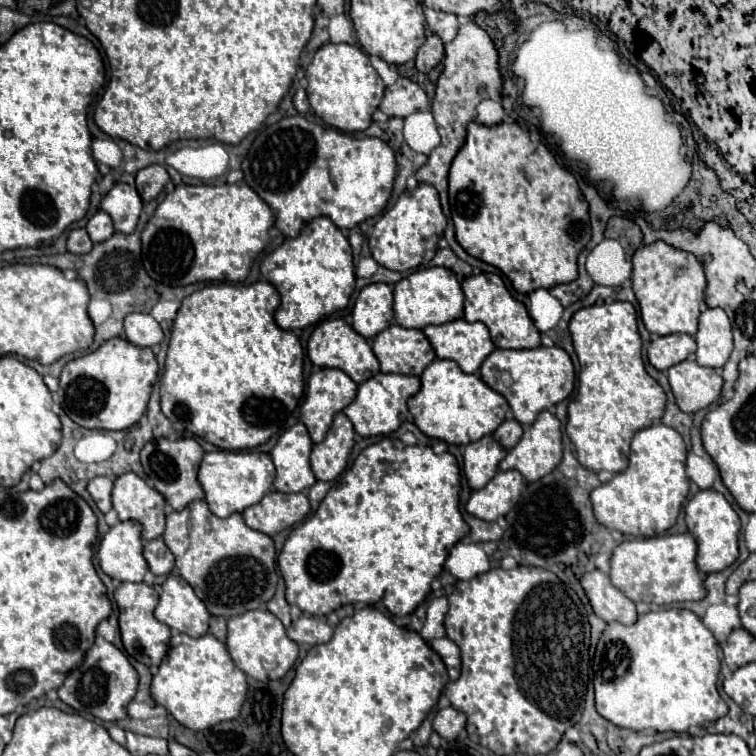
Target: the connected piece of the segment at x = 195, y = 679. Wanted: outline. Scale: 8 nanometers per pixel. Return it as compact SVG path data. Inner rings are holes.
M176 634L170 640L170 650L152 680L152 698L162 704L180 724L190 730L206 730L220 722L234 720L246 700L246 674L232 662L224 642L212 634L192 638Z

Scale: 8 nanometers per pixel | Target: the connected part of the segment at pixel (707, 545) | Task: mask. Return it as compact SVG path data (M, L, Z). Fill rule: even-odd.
M708 488L708 490L700 490L698 494L694 494L690 498L690 502L686 504L686 524L688 524L688 532L698 542L696 562L704 574L720 572L736 562L740 518L736 514L736 510L732 508L732 504L720 492Z

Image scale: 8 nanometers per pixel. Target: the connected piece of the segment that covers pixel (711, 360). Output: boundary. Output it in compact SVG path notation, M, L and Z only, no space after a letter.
M708 308L700 314L696 332L696 362L710 368L722 368L732 352L732 328L722 308Z

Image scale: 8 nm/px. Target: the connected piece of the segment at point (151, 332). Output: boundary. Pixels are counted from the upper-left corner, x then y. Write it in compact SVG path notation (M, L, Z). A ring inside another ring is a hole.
M144 312L128 314L124 320L124 330L126 338L136 346L154 346L164 338L160 324L150 314Z

